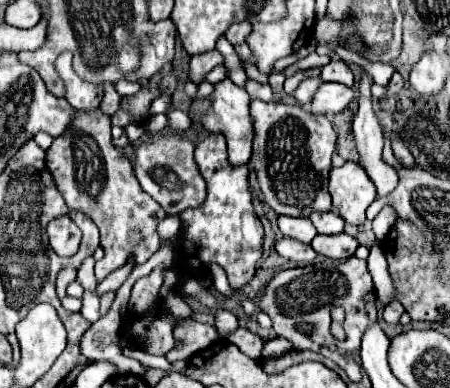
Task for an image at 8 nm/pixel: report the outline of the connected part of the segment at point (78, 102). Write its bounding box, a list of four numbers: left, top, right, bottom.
[56,52,104,110]

